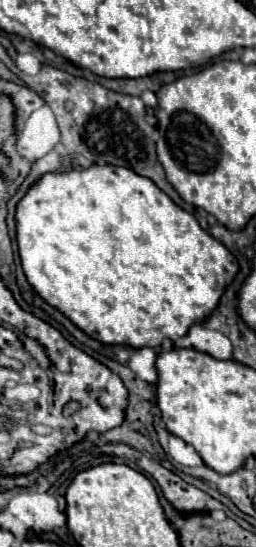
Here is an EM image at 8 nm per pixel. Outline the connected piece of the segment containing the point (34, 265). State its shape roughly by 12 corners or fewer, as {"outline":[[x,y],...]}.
{"outline":[[128,168],[16,206],[30,286],[102,344],[204,322],[240,266]]}

